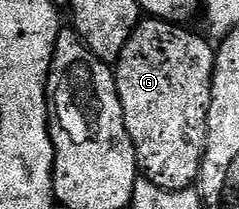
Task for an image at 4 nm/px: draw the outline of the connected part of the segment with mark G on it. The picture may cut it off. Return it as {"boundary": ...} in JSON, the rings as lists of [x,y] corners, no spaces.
{"boundary":[[[145,19],[138,24],[137,28],[134,29],[133,34],[131,35],[131,39],[126,43],[123,47],[123,51],[121,52],[121,58],[115,62],[115,76],[117,78],[117,94],[119,95],[119,99],[121,100],[121,106],[123,107],[123,119],[125,120],[125,126],[127,127],[127,131],[131,135],[131,143],[133,146],[137,148],[137,164],[139,166],[140,172],[143,174],[145,181],[150,181],[151,183],[155,183],[159,187],[163,187],[164,189],[170,189],[171,191],[179,191],[180,189],[190,188],[200,178],[201,176],[201,160],[205,158],[205,136],[209,133],[209,104],[211,103],[211,91],[213,90],[213,62],[215,60],[215,49],[214,46],[209,46],[210,42],[206,40],[204,36],[200,37],[197,33],[192,33],[189,30],[189,27],[186,27],[181,23],[174,23],[171,21],[162,21],[160,19]]]}

